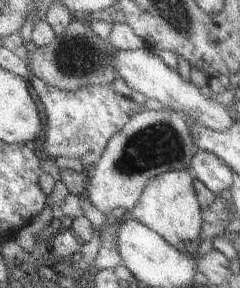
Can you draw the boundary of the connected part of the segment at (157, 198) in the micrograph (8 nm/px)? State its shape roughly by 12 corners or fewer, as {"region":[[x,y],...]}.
{"region":[[189,168],[159,174],[133,216],[183,250],[203,215]]}

